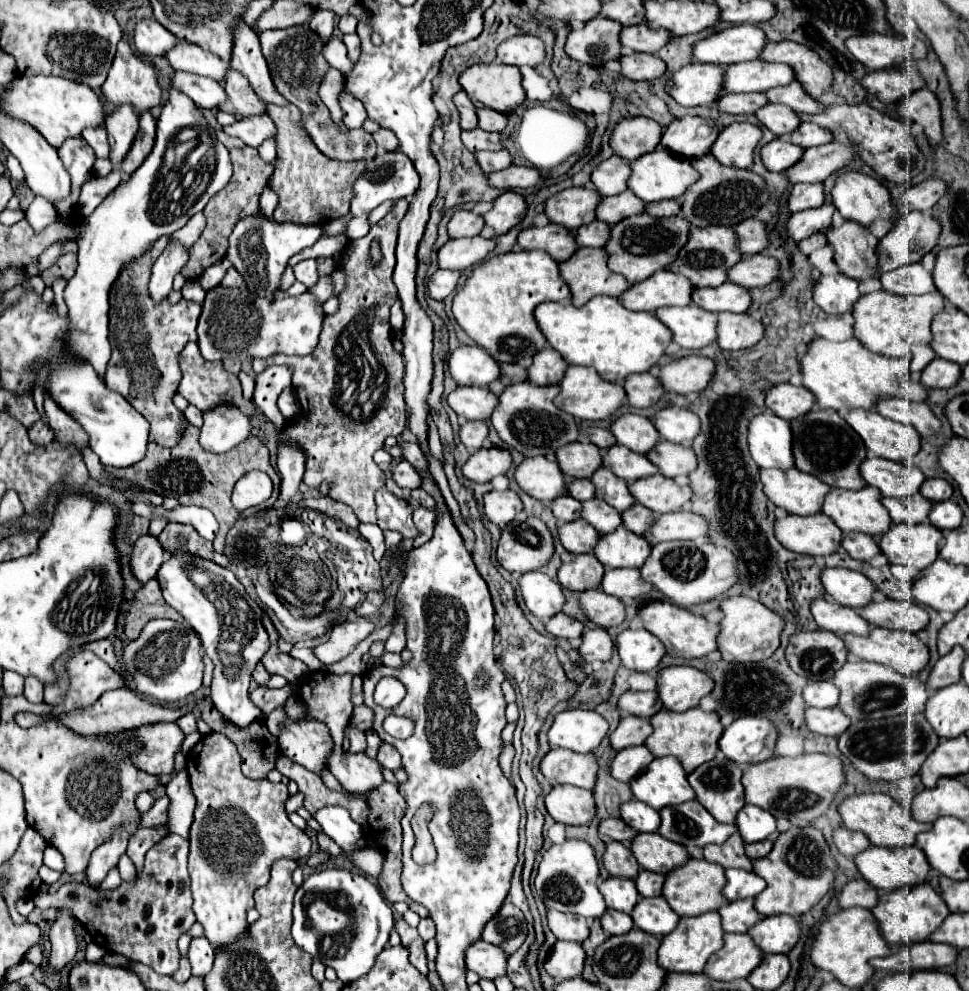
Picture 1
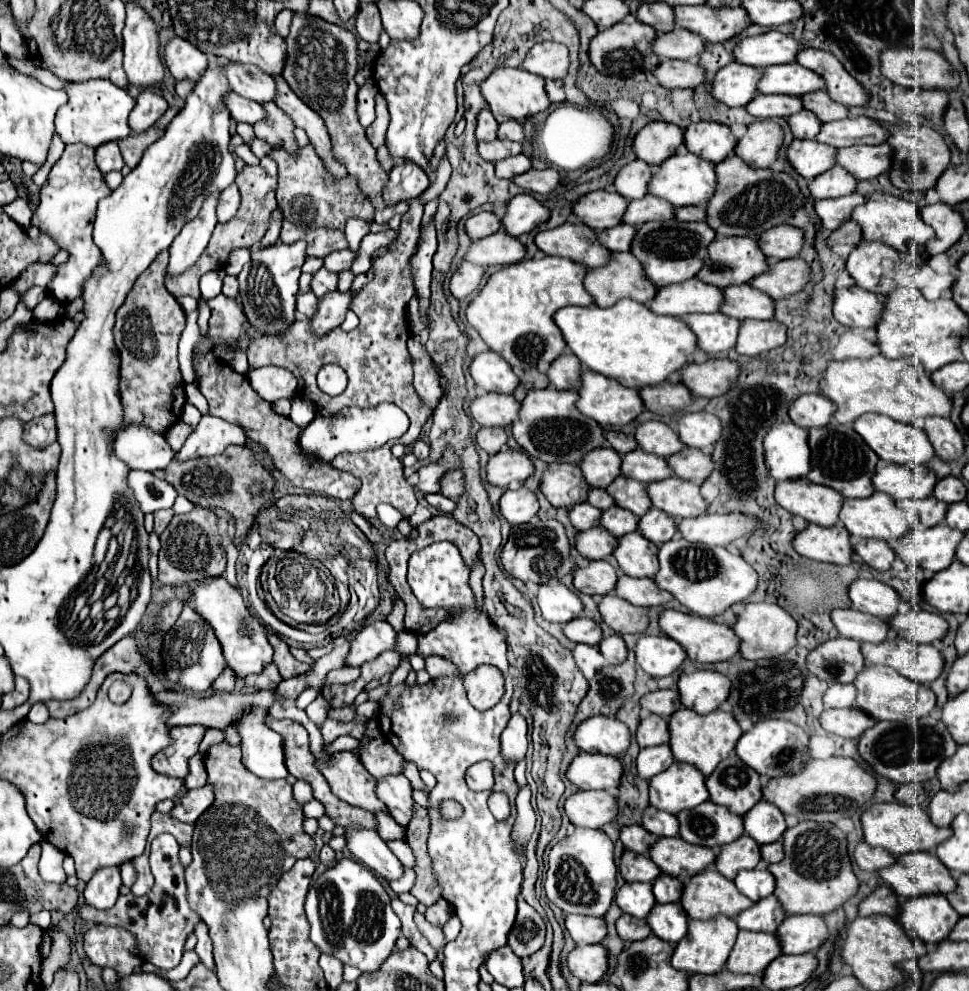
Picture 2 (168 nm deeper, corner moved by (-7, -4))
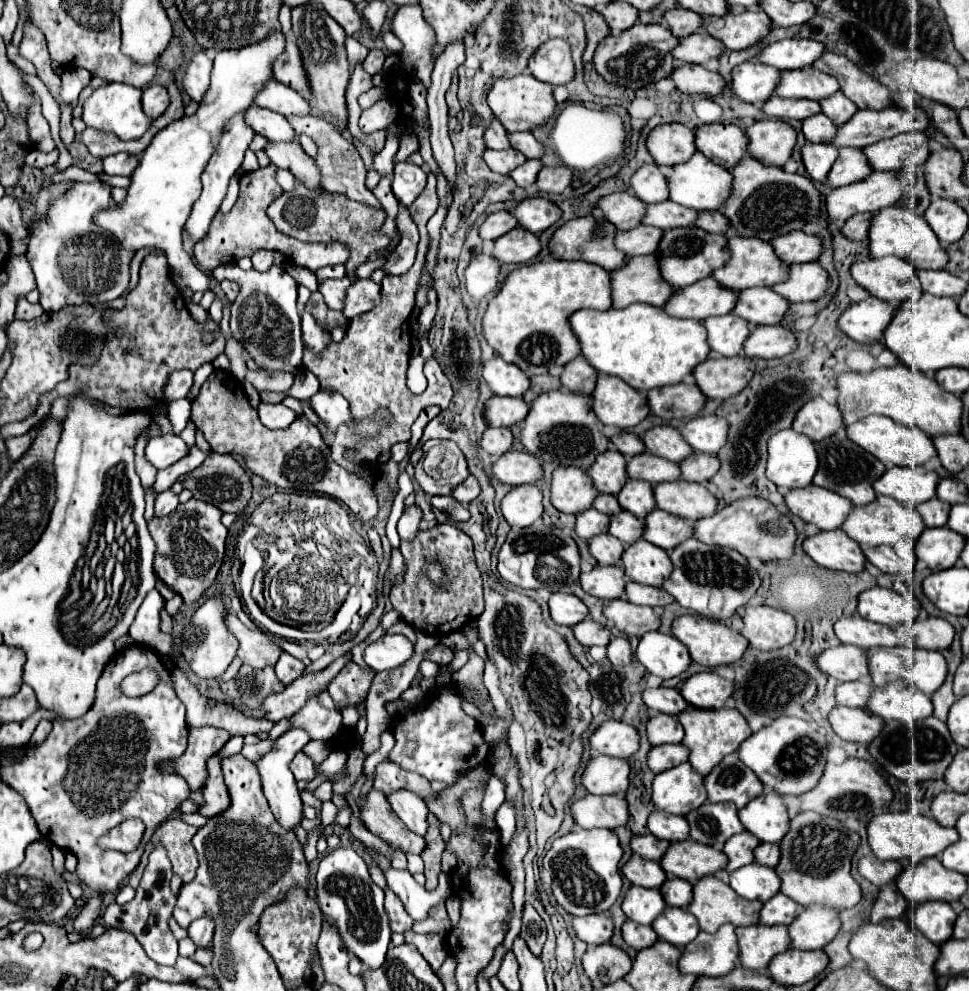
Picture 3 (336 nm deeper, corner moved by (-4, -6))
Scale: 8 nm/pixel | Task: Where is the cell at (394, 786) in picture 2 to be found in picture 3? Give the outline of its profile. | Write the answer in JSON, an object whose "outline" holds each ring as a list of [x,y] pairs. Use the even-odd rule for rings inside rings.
{"outline":[[[399,788],[395,792],[391,792],[387,796],[387,802],[391,804],[393,812],[401,818],[401,822],[415,834],[423,836],[427,832],[427,806],[425,802],[415,794],[415,792],[409,792],[405,788]]]}

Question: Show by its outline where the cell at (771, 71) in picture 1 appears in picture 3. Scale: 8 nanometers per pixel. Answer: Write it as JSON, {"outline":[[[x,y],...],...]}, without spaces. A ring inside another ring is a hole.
{"outline":[[[807,66],[801,70],[781,72],[781,80],[775,88],[775,96],[823,100],[837,90],[839,90],[839,82],[833,76],[825,76],[823,72]]]}

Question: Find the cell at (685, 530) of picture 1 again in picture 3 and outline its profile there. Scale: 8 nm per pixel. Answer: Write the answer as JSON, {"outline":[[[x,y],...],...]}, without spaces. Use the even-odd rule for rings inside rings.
{"outline":[[[743,498],[717,510],[713,516],[697,520],[693,524],[693,538],[711,546],[731,548],[743,556],[753,556],[759,560],[783,560],[791,558],[797,532],[791,520],[783,516],[771,502],[759,498]]]}

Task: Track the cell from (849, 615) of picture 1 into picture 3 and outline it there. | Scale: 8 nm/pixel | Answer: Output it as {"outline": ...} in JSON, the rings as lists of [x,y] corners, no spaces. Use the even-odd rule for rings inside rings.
{"outline":[[[849,616],[837,620],[835,634],[843,644],[855,644],[859,648],[897,646],[897,636],[889,626],[863,620],[861,616]]]}

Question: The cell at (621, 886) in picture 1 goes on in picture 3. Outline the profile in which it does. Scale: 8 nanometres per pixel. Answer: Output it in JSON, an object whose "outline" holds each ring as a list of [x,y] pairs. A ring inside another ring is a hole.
{"outline":[[[631,886],[623,898],[621,908],[629,920],[637,924],[651,924],[665,908],[665,900],[659,890]]]}

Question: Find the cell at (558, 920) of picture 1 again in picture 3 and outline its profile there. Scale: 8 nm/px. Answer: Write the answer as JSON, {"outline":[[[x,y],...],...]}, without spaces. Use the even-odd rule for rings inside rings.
{"outline":[[[591,914],[591,916],[583,916],[583,918],[573,918],[571,924],[575,930],[575,936],[579,940],[587,942],[589,946],[607,944],[613,934],[613,922],[611,922],[609,914]]]}

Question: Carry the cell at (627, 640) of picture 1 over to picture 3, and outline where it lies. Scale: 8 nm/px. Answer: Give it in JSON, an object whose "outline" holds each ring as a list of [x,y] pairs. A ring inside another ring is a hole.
{"outline":[[[661,632],[645,634],[639,640],[635,656],[647,668],[649,674],[655,674],[661,678],[679,676],[691,664],[687,646],[679,642],[675,636],[667,636]]]}

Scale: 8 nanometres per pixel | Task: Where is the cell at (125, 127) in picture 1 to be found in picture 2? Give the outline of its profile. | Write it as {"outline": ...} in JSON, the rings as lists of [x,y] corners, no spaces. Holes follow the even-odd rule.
{"outline":[[[142,90],[136,98],[136,106],[130,114],[130,128],[132,134],[140,134],[148,130],[168,108],[168,102],[164,96],[156,90]]]}

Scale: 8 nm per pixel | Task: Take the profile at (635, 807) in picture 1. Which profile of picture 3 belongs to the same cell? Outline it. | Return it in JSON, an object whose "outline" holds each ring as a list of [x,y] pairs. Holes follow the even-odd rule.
{"outline":[[[653,810],[649,816],[649,832],[667,842],[685,840],[687,838],[687,820],[681,816],[671,816],[669,812]]]}

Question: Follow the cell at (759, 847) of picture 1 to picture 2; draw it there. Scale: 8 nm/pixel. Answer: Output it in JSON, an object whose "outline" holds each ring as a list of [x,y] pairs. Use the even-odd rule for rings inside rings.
{"outline":[[[778,840],[778,842],[772,842],[772,844],[764,844],[764,846],[760,846],[760,854],[762,854],[762,860],[764,860],[766,864],[780,862],[780,860],[784,858],[782,840]]]}

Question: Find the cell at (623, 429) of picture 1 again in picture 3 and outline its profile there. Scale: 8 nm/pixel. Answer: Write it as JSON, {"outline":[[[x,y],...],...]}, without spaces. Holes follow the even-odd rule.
{"outline":[[[655,426],[647,430],[643,442],[649,454],[667,458],[671,462],[681,462],[693,452],[693,448],[683,440],[679,430],[673,426]]]}

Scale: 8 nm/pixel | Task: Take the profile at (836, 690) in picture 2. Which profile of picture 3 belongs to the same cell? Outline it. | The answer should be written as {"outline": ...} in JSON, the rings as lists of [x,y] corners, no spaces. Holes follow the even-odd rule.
{"outline":[[[843,682],[835,688],[835,700],[841,706],[863,706],[863,700],[867,700],[867,692],[871,692],[873,684],[865,682]]]}

